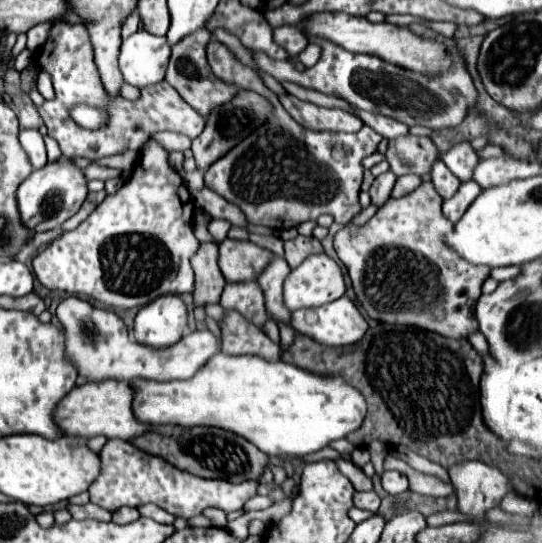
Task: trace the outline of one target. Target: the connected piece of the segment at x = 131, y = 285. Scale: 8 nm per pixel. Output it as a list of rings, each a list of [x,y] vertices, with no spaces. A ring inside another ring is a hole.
[[[147,139],[141,145],[141,157],[129,181],[117,193],[107,195],[77,229],[65,231],[33,259],[33,271],[43,287],[89,297],[119,309],[143,307],[167,293],[181,295],[193,291],[195,277],[189,259],[199,249],[199,241],[193,235],[193,199],[179,173],[169,165],[167,155],[163,145]]]

